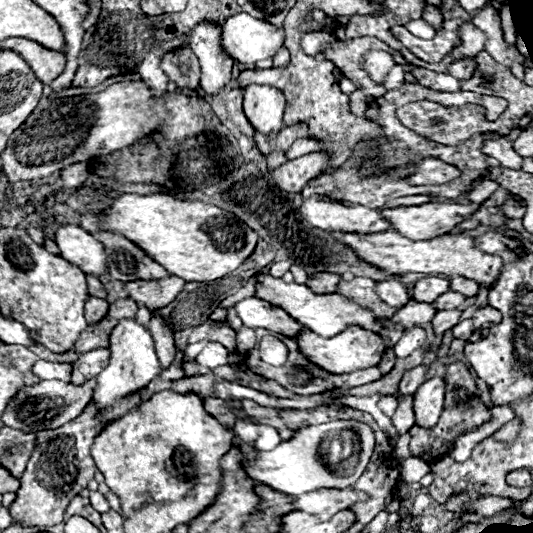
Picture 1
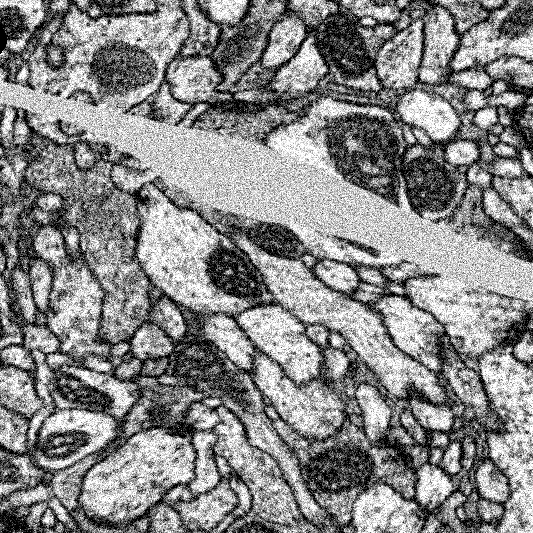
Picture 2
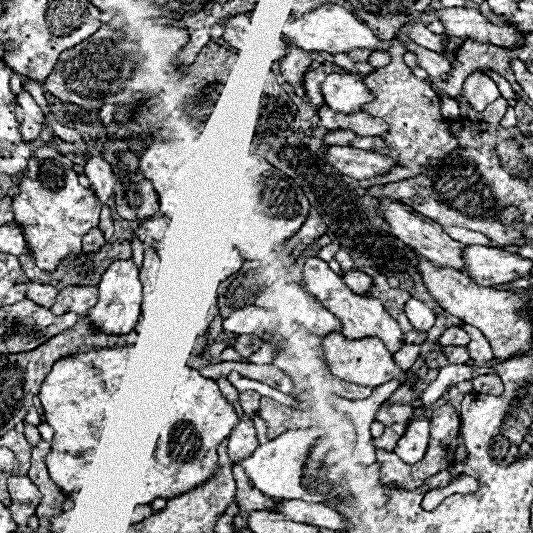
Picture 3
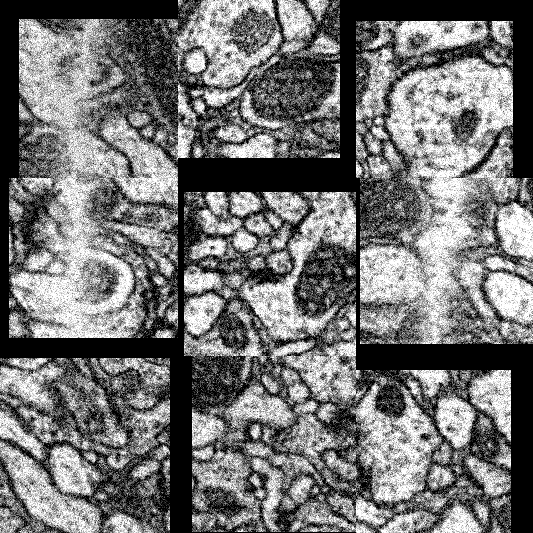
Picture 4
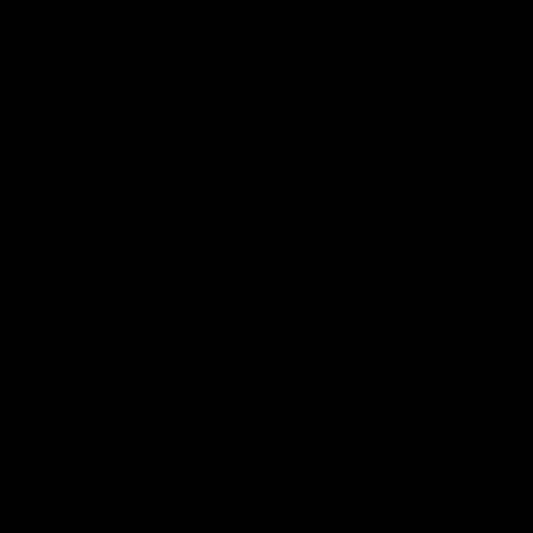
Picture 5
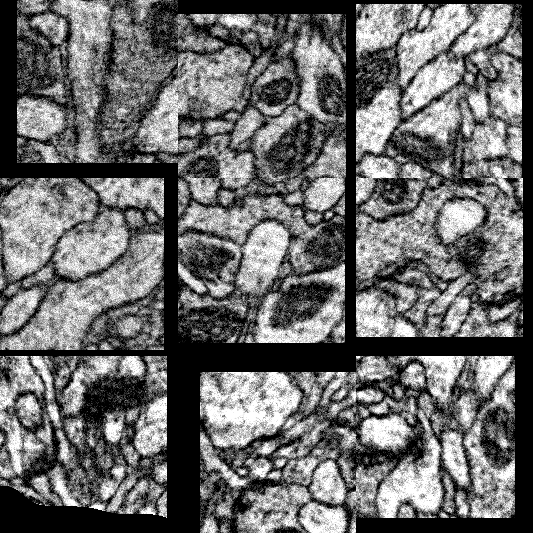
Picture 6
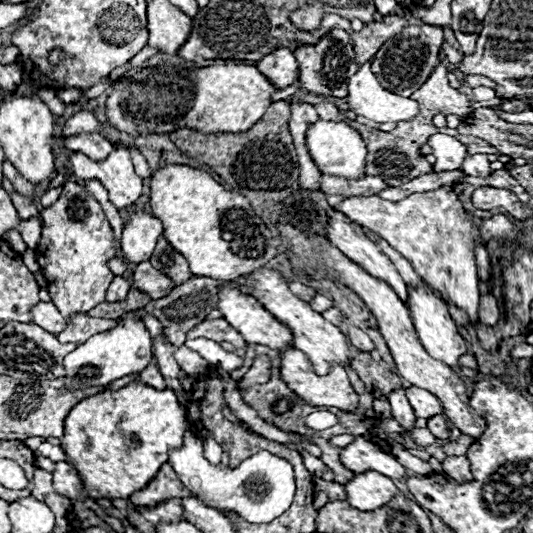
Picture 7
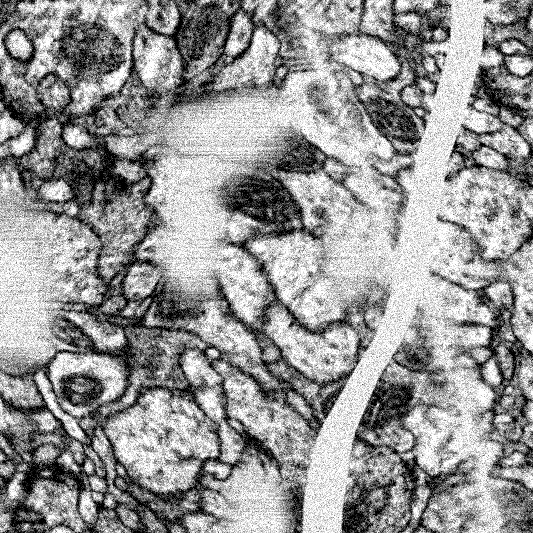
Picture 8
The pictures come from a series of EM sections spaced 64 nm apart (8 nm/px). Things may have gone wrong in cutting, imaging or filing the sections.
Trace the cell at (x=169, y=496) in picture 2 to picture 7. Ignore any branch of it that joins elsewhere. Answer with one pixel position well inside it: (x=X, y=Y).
(x=236, y=490)

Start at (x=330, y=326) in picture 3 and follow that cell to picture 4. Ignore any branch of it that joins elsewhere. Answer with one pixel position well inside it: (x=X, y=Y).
(x=94, y=158)

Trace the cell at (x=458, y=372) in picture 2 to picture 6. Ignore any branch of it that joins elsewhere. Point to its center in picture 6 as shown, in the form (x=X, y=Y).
(x=136, y=217)

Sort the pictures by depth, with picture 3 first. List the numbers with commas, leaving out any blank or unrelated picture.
3, 1, 4, 7, 6, 8, 2

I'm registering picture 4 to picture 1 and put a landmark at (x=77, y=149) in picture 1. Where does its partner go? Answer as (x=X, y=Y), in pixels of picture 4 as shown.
(x=305, y=111)

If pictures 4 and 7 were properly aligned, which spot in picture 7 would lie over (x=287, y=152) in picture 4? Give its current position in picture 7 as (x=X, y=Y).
(x=148, y=173)

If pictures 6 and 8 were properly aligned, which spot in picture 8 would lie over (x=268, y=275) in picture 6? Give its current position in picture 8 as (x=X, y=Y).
(x=343, y=62)

